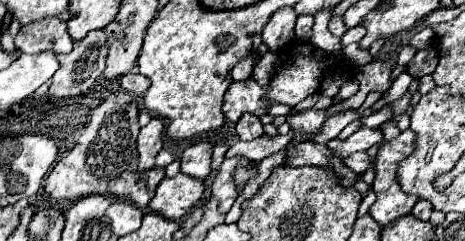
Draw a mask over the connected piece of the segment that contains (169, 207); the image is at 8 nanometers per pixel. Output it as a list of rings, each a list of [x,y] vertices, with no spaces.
[[[178,173],[172,179],[166,177],[158,185],[156,195],[148,207],[162,217],[180,219],[196,207],[196,203],[202,199],[202,195],[204,195],[204,181]]]

